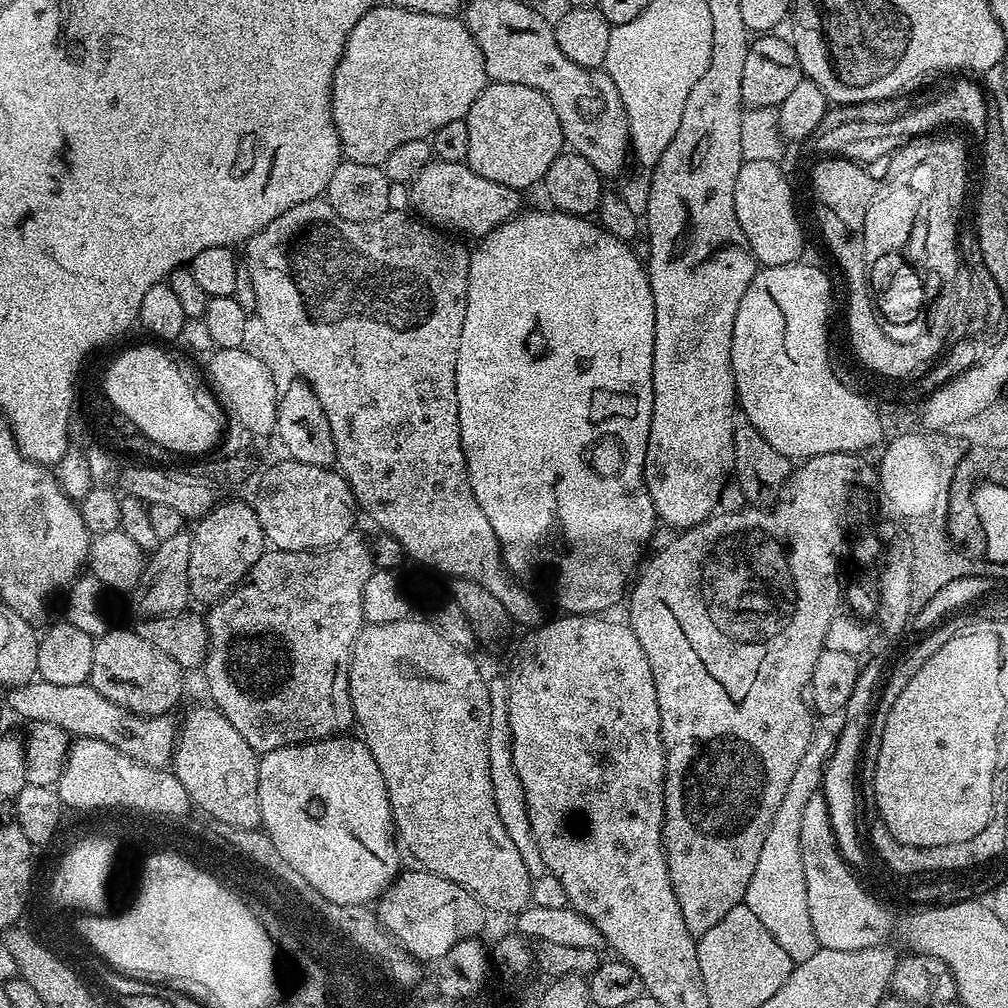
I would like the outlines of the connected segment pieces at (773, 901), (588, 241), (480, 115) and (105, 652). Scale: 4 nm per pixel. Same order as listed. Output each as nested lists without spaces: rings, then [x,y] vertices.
[[[817,731],[813,735],[806,754],[802,754],[802,762],[798,762],[798,770],[794,770],[794,778],[790,778],[786,798],[782,798],[782,806],[778,806],[774,822],[770,822],[770,830],[766,830],[766,842],[762,842],[762,851],[758,853],[754,878],[750,878],[750,886],[744,895],[743,904],[754,910],[758,922],[774,934],[774,942],[790,954],[793,965],[806,962],[806,958],[811,958],[821,948],[814,934],[814,926],[810,926],[810,906],[806,902],[806,878],[802,874],[798,830],[802,827],[802,810],[806,802],[821,791],[824,770],[833,747],[833,733]]]
[[[524,210],[524,211],[521,211],[521,212],[520,212],[520,213],[519,213],[519,214],[517,214],[517,215],[515,215],[515,216],[513,216],[513,217],[512,217],[512,219],[510,219],[510,220],[505,220],[505,221],[504,221],[504,223],[502,223],[502,224],[500,224],[500,225],[499,225],[499,226],[498,226],[498,227],[496,227],[496,229],[494,229],[494,230],[493,230],[493,232],[492,232],[492,233],[490,233],[490,235],[488,235],[488,236],[485,236],[485,237],[483,237],[483,239],[481,239],[481,240],[480,240],[480,241],[479,241],[479,243],[477,243],[477,244],[480,244],[480,245],[478,245],[478,246],[477,246],[477,248],[476,248],[476,249],[475,249],[475,248],[474,248],[474,247],[473,247],[473,248],[472,248],[472,249],[471,249],[471,252],[470,252],[470,255],[469,255],[469,257],[468,257],[468,301],[467,301],[467,302],[466,302],[466,322],[462,322],[462,338],[461,338],[461,339],[460,339],[460,341],[459,341],[459,342],[458,342],[458,362],[457,362],[457,363],[456,363],[456,389],[457,389],[457,390],[458,390],[458,418],[459,418],[459,419],[460,419],[460,437],[461,437],[461,438],[462,438],[462,450],[463,450],[463,451],[464,451],[464,457],[465,457],[465,458],[466,458],[466,466],[467,466],[467,467],[468,467],[468,477],[469,477],[469,478],[470,478],[470,486],[471,486],[471,487],[472,487],[472,489],[473,489],[473,490],[474,490],[474,498],[478,498],[478,506],[482,506],[482,514],[486,514],[486,518],[490,518],[490,526],[494,526],[494,534],[495,534],[495,535],[496,535],[496,536],[497,536],[497,537],[498,537],[498,538],[499,538],[499,539],[500,539],[500,543],[501,543],[501,545],[502,545],[502,555],[503,555],[503,558],[504,558],[504,561],[505,561],[505,563],[506,563],[506,564],[507,564],[507,565],[508,565],[508,567],[509,567],[509,568],[511,568],[511,569],[512,569],[512,571],[513,571],[513,573],[516,573],[516,574],[521,574],[521,573],[520,573],[520,572],[529,572],[529,574],[530,574],[530,575],[532,575],[532,576],[549,576],[549,580],[548,580],[548,588],[549,588],[549,590],[550,590],[550,591],[552,591],[552,596],[553,596],[553,598],[554,598],[554,599],[556,599],[556,604],[557,604],[557,606],[558,606],[558,607],[560,607],[560,610],[563,610],[563,611],[564,611],[564,612],[565,612],[565,613],[568,613],[568,614],[604,614],[604,613],[607,613],[607,612],[604,612],[604,611],[606,611],[606,610],[607,610],[607,608],[612,608],[612,607],[614,607],[614,606],[615,606],[615,604],[616,604],[616,603],[618,603],[618,602],[619,602],[619,600],[620,600],[620,599],[621,599],[621,600],[620,600],[620,603],[621,603],[621,601],[623,601],[623,600],[624,600],[624,599],[625,599],[625,596],[626,596],[626,584],[625,584],[625,588],[624,588],[624,571],[626,571],[626,570],[627,570],[627,568],[628,568],[628,567],[630,567],[630,566],[631,566],[631,564],[632,564],[632,563],[634,563],[634,562],[635,562],[635,560],[636,560],[636,559],[638,559],[638,558],[639,558],[639,556],[640,556],[640,551],[642,551],[642,550],[643,550],[643,548],[644,548],[644,547],[645,547],[645,548],[646,548],[646,549],[647,549],[647,548],[648,548],[648,547],[649,547],[649,544],[650,544],[650,541],[651,541],[651,538],[652,538],[652,533],[653,533],[653,532],[655,532],[655,531],[656,531],[656,529],[657,529],[657,527],[658,527],[658,517],[657,517],[657,515],[656,515],[656,507],[655,507],[655,506],[654,506],[654,502],[653,502],[653,501],[652,501],[652,499],[651,499],[651,498],[650,498],[650,494],[649,494],[649,493],[648,493],[648,488],[647,488],[647,486],[645,486],[645,485],[644,485],[644,459],[645,459],[645,458],[646,458],[646,450],[647,450],[647,449],[648,449],[648,435],[649,435],[649,434],[650,434],[650,430],[651,430],[651,429],[652,429],[652,403],[653,403],[653,402],[654,402],[654,394],[653,394],[653,393],[652,393],[652,367],[653,367],[653,366],[654,366],[654,314],[655,314],[655,313],[656,313],[656,311],[655,311],[655,310],[654,310],[654,294],[653,294],[653,293],[652,293],[652,291],[651,291],[651,290],[650,290],[650,282],[649,282],[649,281],[648,281],[648,270],[647,270],[647,267],[645,267],[645,265],[644,265],[644,264],[643,264],[643,263],[642,263],[642,262],[641,262],[641,261],[640,261],[640,260],[639,260],[639,259],[638,259],[638,258],[637,258],[637,257],[636,257],[636,256],[635,256],[635,255],[634,255],[634,253],[633,253],[633,252],[632,252],[632,250],[631,250],[631,247],[629,247],[629,245],[628,245],[628,244],[627,244],[627,243],[625,243],[625,241],[622,241],[622,240],[619,240],[619,239],[618,239],[618,238],[614,238],[614,234],[610,234],[610,233],[609,233],[609,232],[608,232],[608,231],[606,231],[606,229],[605,229],[605,228],[601,228],[601,227],[600,227],[600,225],[599,225],[599,223],[597,223],[597,221],[596,221],[596,220],[595,220],[595,219],[592,219],[592,218],[589,218],[589,217],[587,217],[587,216],[575,216],[575,215],[574,215],[574,214],[570,214],[570,213],[569,213],[569,212],[557,212],[557,211],[555,211],[555,210],[547,210],[547,211],[548,211],[548,212],[527,212],[527,210]]]
[[[490,82],[474,98],[468,115],[470,150],[467,165],[482,178],[498,182],[507,188],[525,190],[543,181],[550,162],[558,158],[565,147],[562,126],[554,106],[538,90],[510,82]]]
[[[109,627],[108,631],[94,640],[94,662],[90,662],[90,674],[88,680],[102,698],[122,706],[128,712],[136,712],[140,716],[162,716],[171,713],[172,707],[180,700],[180,695],[184,692],[185,673],[170,658],[170,654],[162,654],[158,646],[150,646],[146,638],[140,636],[139,631],[128,628]]]

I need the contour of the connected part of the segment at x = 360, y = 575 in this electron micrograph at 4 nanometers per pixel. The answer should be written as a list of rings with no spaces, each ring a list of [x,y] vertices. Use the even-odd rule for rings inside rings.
[[[349,535],[348,539],[323,550],[311,552],[278,552],[265,550],[258,562],[248,572],[246,579],[232,589],[227,596],[215,601],[212,608],[206,612],[208,626],[208,653],[202,665],[204,680],[208,683],[208,692],[212,695],[211,703],[228,719],[230,726],[246,738],[248,745],[258,754],[285,748],[291,744],[306,744],[313,740],[326,740],[337,734],[344,734],[354,724],[348,675],[352,665],[352,647],[358,638],[360,629],[365,627],[364,611],[362,610],[362,590],[366,590],[366,582],[374,571],[373,549],[356,537]]]

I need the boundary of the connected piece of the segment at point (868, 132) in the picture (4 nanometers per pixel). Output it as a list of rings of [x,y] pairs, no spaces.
[[[964,79],[968,80],[958,81],[945,96],[940,96],[929,104],[920,104],[917,108],[894,117],[893,120],[844,120],[833,128],[825,127],[815,137],[816,148],[820,154],[828,158],[853,160],[856,164],[872,166],[875,160],[883,161],[886,154],[895,152],[907,141],[927,137],[937,130],[947,129],[949,127],[947,124],[961,124],[972,132],[983,134],[986,130],[986,118],[990,114],[990,104],[986,99],[985,89],[979,83],[976,85],[972,81],[975,79]]]

